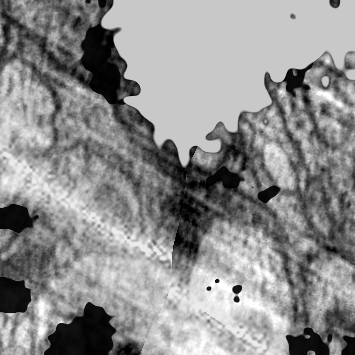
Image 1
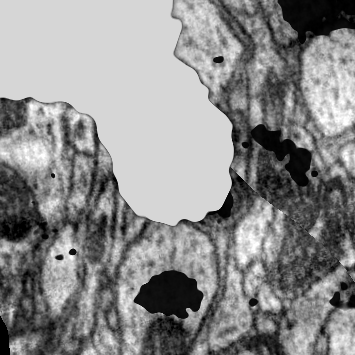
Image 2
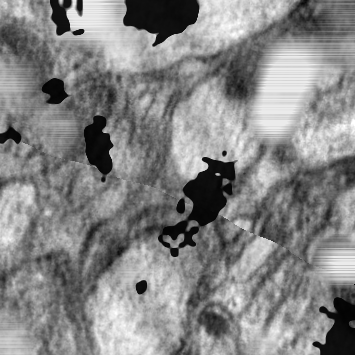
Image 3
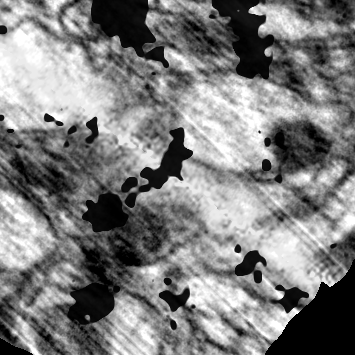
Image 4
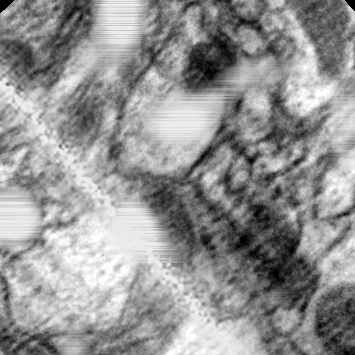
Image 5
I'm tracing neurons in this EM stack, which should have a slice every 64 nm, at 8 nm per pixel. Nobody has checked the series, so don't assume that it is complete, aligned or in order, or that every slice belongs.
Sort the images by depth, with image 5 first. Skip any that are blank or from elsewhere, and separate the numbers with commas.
5, 4, 2, 3, 1

